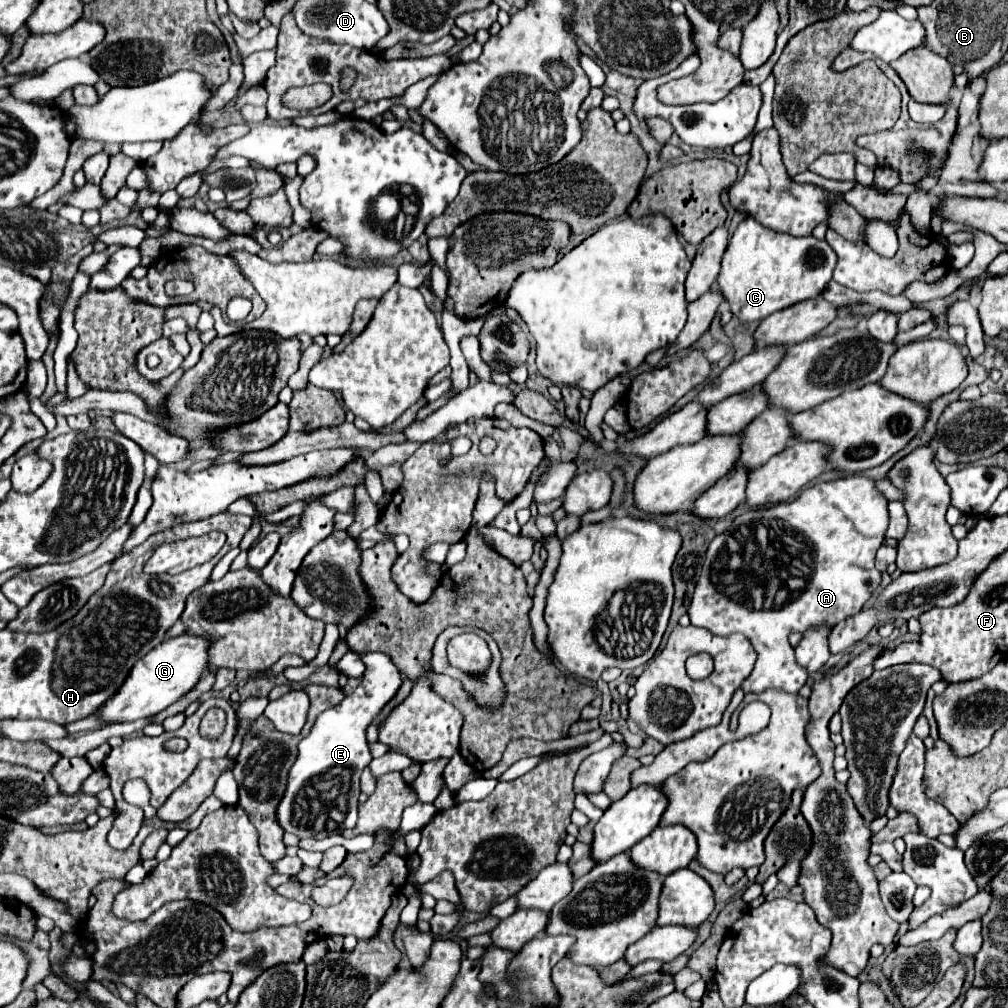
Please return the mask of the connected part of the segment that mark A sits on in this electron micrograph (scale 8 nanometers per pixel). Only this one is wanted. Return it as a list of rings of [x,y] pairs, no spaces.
[[[853,474],[853,476],[847,476],[847,478],[837,478],[837,480],[831,480],[831,482],[817,482],[813,484],[811,488],[803,490],[801,496],[797,496],[795,500],[791,502],[781,502],[781,504],[773,504],[769,508],[753,508],[753,510],[747,510],[743,512],[741,516],[737,516],[731,524],[729,530],[725,530],[723,534],[715,536],[713,542],[709,544],[709,550],[707,550],[707,560],[703,564],[703,570],[701,570],[701,578],[697,578],[697,586],[695,586],[695,594],[693,594],[693,600],[691,600],[691,606],[687,610],[689,618],[691,618],[691,624],[693,626],[701,626],[701,628],[707,628],[709,632],[713,634],[719,634],[719,636],[727,636],[727,634],[743,634],[745,638],[751,640],[755,652],[759,654],[757,656],[757,662],[755,662],[755,670],[753,674],[745,680],[743,684],[743,690],[745,692],[763,692],[765,688],[777,688],[777,690],[785,690],[785,692],[799,692],[799,688],[807,682],[807,670],[803,666],[797,664],[795,660],[795,652],[793,652],[793,646],[789,644],[789,634],[791,632],[805,632],[811,624],[829,624],[829,626],[835,626],[837,622],[849,618],[849,614],[857,614],[863,604],[871,598],[873,590],[879,586],[881,582],[881,572],[875,568],[875,552],[879,550],[879,546],[883,544],[883,538],[885,538],[885,530],[887,530],[887,524],[889,524],[889,512],[887,512],[887,498],[877,490],[875,486],[875,480],[863,476],[863,474]]]

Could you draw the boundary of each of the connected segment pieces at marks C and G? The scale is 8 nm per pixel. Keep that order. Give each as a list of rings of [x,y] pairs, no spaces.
[[[753,216],[741,220],[723,254],[719,288],[731,312],[741,322],[763,320],[799,300],[819,296],[829,284],[837,264],[835,250],[815,236],[789,236],[761,226]]]
[[[181,634],[177,638],[167,638],[163,644],[153,648],[143,660],[139,660],[119,692],[97,712],[109,722],[129,722],[137,718],[149,718],[165,710],[189,690],[195,688],[199,678],[209,668],[209,640],[193,634]]]

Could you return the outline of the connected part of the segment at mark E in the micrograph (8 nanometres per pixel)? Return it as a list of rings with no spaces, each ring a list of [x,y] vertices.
[[[361,652],[359,656],[365,662],[361,684],[341,704],[321,712],[309,736],[301,740],[297,762],[289,772],[285,796],[277,808],[281,828],[299,838],[341,834],[357,822],[359,778],[363,768],[371,762],[365,732],[401,686],[401,674],[387,654]]]

